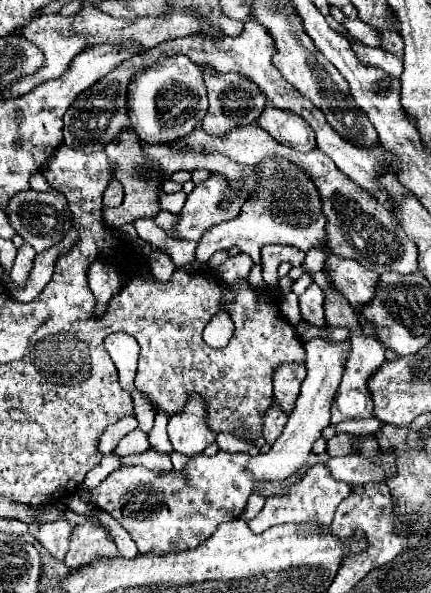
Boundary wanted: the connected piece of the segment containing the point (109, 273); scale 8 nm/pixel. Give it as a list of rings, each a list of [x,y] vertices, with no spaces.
[[[93,262],[87,272],[89,278],[89,288],[97,298],[97,312],[105,314],[107,312],[107,302],[119,292],[123,280],[115,266],[105,264],[105,262]]]

